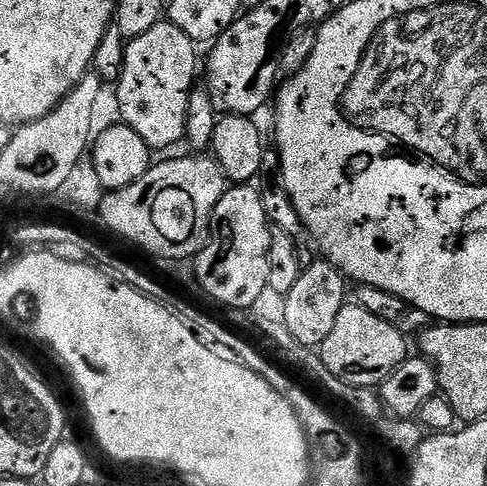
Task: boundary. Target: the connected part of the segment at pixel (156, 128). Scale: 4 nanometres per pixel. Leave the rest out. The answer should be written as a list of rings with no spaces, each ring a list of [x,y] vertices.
[[[168,21],[156,23],[147,33],[137,39],[128,40],[125,48],[125,64],[121,78],[115,84],[117,90],[117,103],[121,106],[121,115],[124,126],[135,129],[143,141],[154,152],[161,151],[164,147],[173,147],[177,142],[185,139],[185,126],[187,125],[187,105],[189,93],[194,90],[193,78],[199,75],[199,59],[197,63],[198,44],[193,42],[183,29]]]

